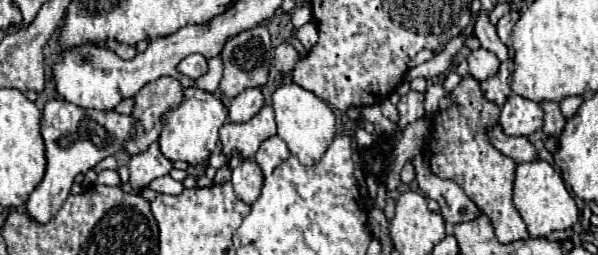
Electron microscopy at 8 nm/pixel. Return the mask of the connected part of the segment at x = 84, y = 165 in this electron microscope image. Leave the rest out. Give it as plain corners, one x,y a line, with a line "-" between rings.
64,99
48,101
40,127
40,135
46,145
46,173
40,185
32,191
26,203
26,213
38,223
48,223
66,201
76,175
86,173
104,157
122,151
122,143
132,137
132,123
134,119
130,115
118,115
116,111
80,109

